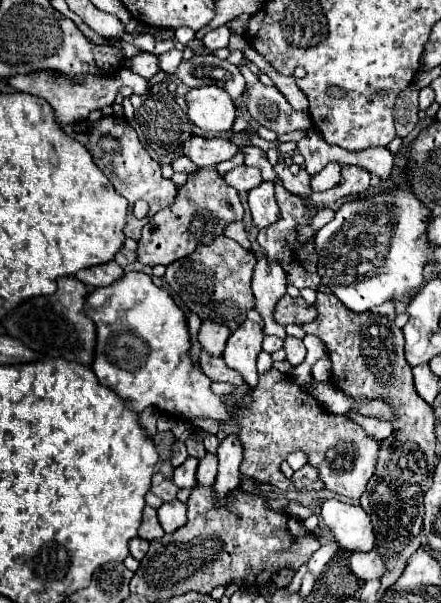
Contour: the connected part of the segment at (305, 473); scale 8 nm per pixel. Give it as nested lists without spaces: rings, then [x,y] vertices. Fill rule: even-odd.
[[[306,464],[302,470],[294,472],[292,482],[294,482],[296,490],[302,490],[302,492],[304,490],[322,490],[324,488],[324,484],[318,476],[318,470],[312,464]]]

